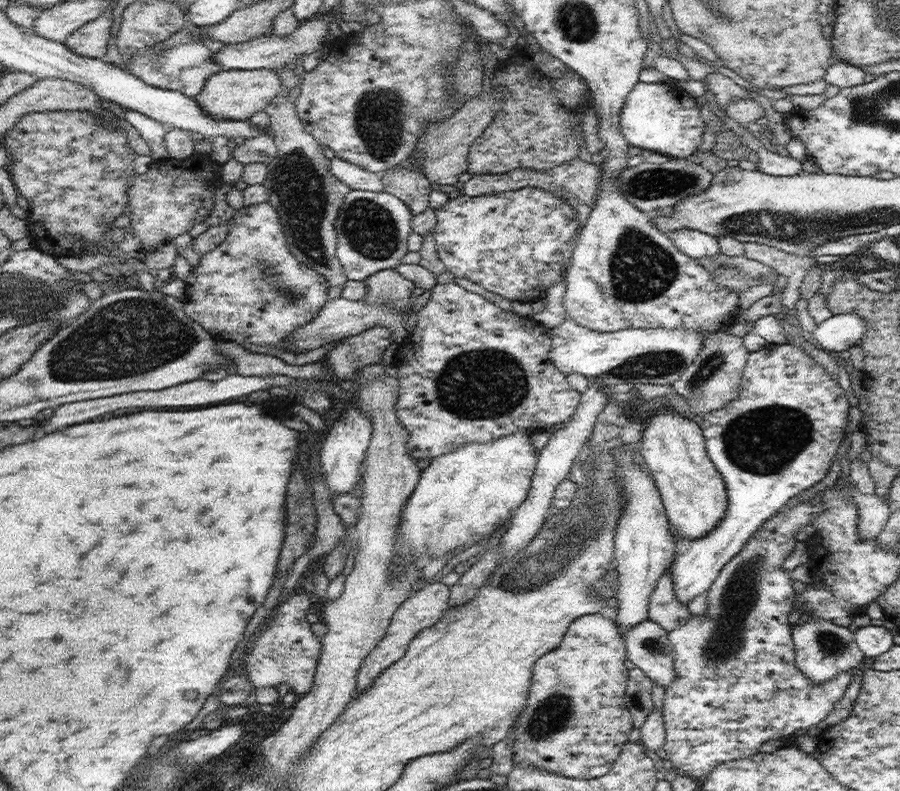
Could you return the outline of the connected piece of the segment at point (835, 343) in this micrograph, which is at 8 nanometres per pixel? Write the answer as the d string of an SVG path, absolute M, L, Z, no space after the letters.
M855 312L834 314L813 330L813 340L824 350L842 352L862 342L865 320Z

